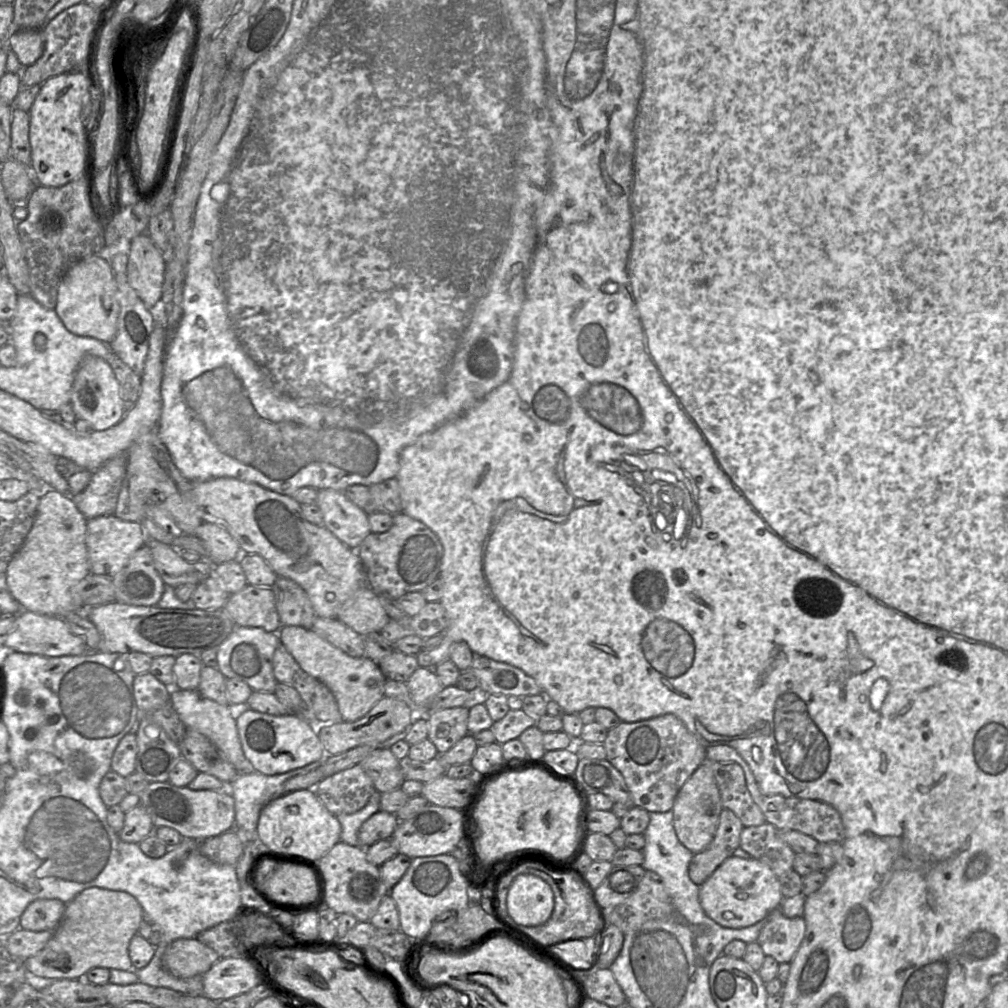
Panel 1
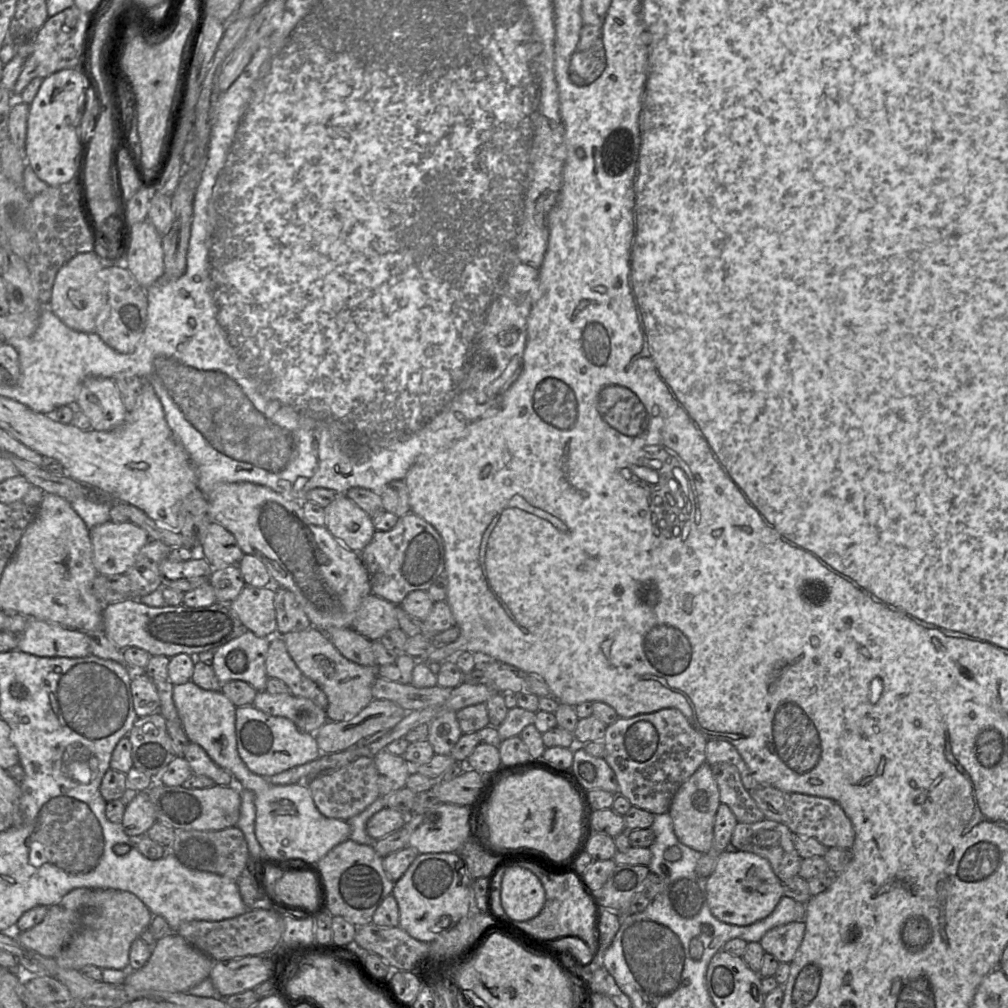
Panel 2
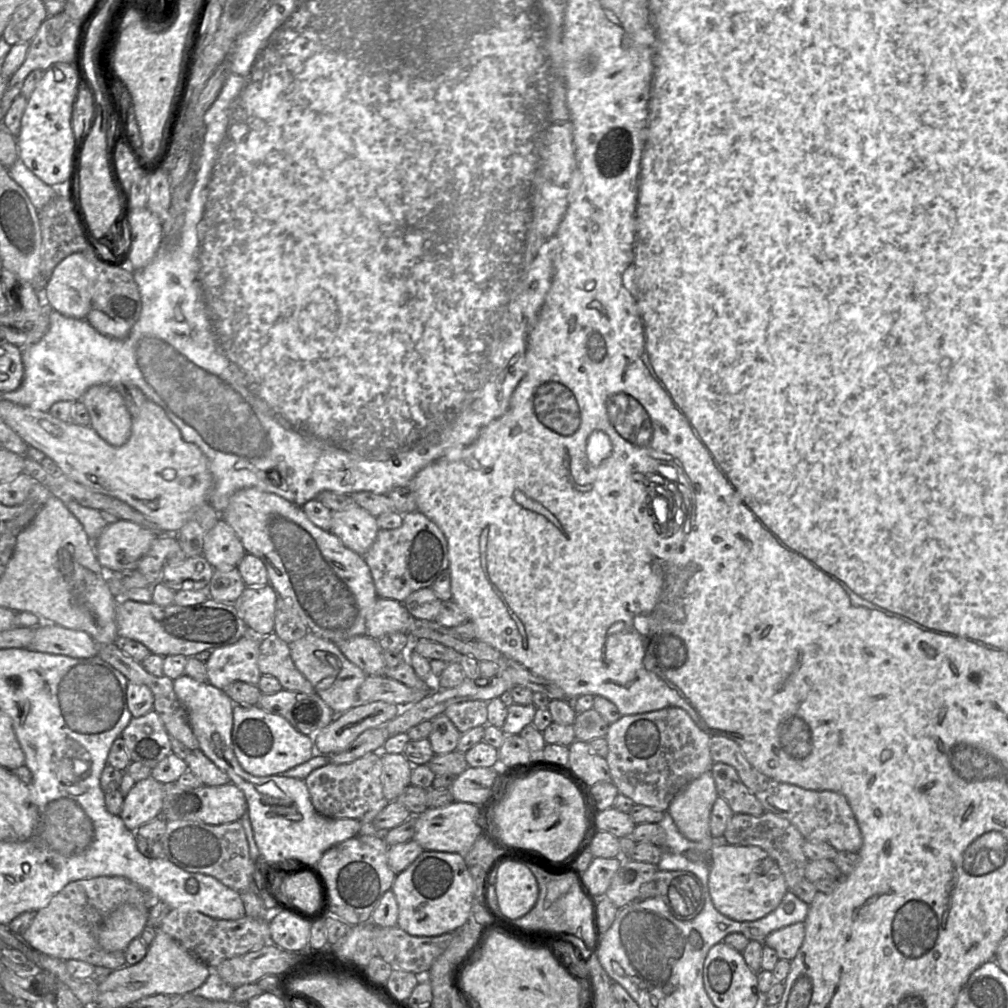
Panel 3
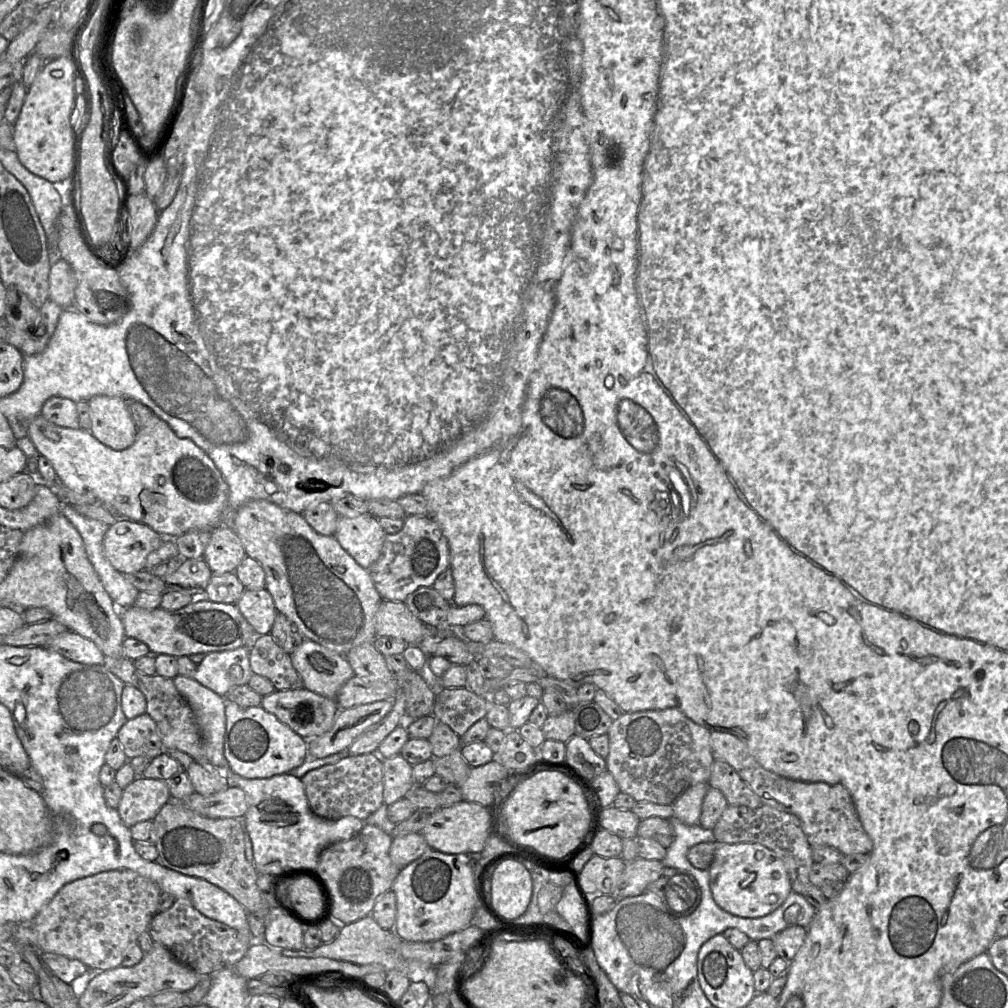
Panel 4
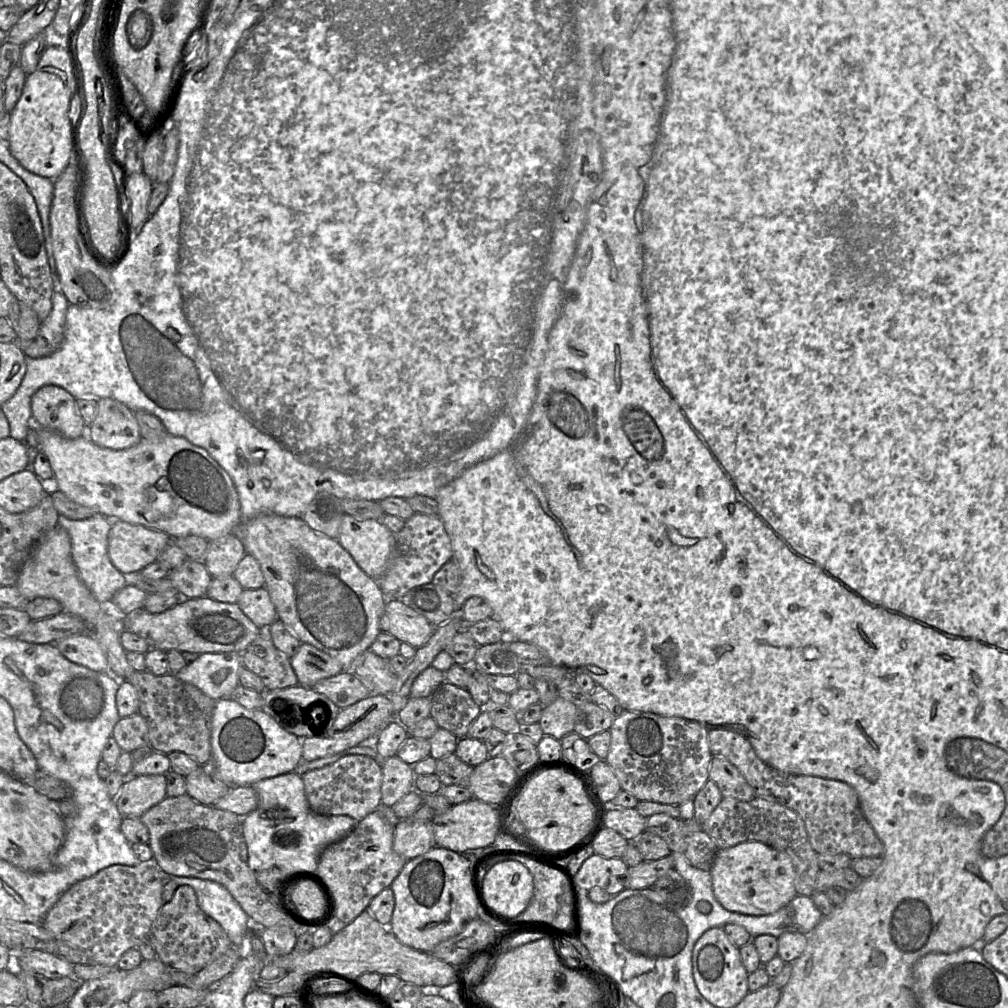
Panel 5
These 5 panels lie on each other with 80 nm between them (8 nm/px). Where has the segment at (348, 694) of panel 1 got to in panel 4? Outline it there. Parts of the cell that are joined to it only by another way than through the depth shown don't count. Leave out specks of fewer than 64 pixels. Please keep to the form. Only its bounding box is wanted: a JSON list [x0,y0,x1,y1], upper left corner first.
[291,639,354,699]

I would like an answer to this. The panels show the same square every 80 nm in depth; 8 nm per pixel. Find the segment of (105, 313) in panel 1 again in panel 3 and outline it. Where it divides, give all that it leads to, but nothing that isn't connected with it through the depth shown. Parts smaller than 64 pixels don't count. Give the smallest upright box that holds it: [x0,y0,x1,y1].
[46,253,96,319]

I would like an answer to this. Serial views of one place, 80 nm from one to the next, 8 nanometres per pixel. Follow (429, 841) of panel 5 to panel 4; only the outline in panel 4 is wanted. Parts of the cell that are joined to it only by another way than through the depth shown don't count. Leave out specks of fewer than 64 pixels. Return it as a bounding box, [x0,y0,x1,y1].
[389,832,428,869]

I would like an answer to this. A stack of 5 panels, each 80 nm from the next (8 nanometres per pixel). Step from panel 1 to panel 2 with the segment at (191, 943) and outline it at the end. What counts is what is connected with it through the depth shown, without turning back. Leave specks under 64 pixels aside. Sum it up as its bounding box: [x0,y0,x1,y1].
[123,933,214,992]

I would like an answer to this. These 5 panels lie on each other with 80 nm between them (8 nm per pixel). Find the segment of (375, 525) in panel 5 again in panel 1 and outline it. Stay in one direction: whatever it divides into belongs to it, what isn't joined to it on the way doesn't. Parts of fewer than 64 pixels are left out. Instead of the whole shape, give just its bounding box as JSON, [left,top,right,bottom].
[316,489,371,550]

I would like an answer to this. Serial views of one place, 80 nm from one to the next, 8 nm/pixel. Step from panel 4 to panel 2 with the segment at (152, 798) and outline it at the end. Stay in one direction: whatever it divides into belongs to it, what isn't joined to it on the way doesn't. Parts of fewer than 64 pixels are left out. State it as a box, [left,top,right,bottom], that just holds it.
[121,791,156,838]

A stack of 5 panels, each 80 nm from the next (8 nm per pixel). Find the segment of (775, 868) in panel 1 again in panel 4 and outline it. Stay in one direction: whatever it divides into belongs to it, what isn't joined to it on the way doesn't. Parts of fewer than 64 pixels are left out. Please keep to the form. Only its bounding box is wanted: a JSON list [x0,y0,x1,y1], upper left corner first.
[712,804,814,895]

